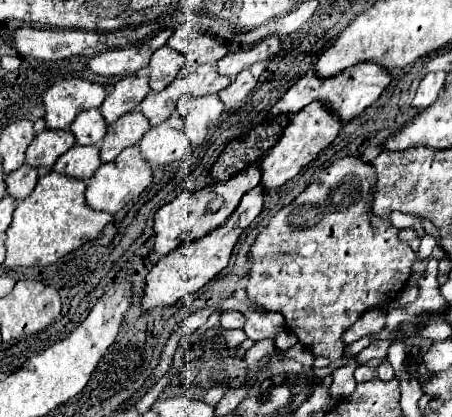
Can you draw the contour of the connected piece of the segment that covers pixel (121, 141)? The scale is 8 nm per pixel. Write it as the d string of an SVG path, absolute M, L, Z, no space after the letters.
M141 111L125 113L121 119L107 125L107 133L101 143L101 161L113 161L121 149L137 145L149 127L151 125L145 115L141 115Z

